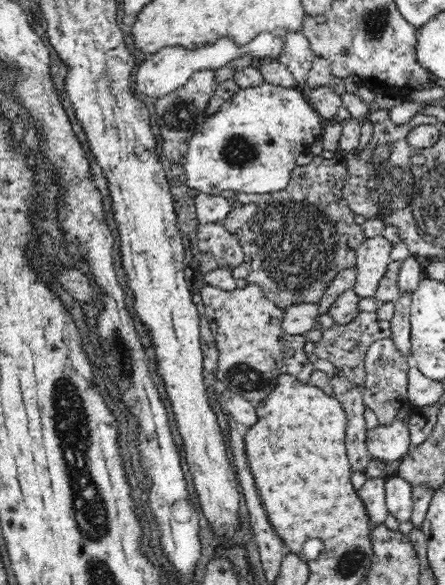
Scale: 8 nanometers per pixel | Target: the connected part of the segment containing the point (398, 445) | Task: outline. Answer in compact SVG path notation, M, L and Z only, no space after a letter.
M409 407L402 408L401 414L388 426L378 425L367 430L367 447L372 459L393 461L402 458L411 446L407 425L402 418L407 416Z

